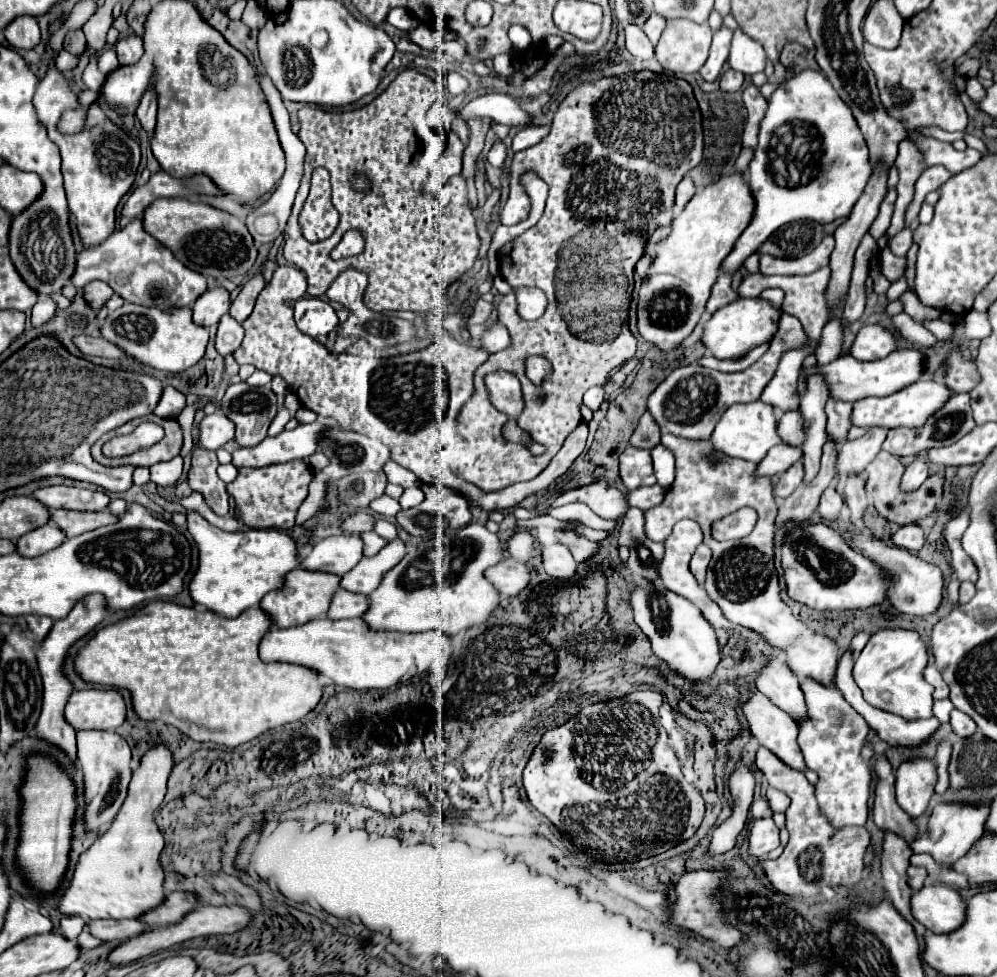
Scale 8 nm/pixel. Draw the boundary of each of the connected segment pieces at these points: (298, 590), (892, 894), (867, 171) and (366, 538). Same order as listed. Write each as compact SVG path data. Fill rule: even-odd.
M293 569L283 577L283 585L279 589L269 591L259 603L261 611L267 613L267 617L273 621L275 627L293 627L307 623L311 619L325 617L325 611L329 607L329 599L333 591L339 589L339 575L329 573L317 573L317 571L305 571L305 569Z
M883 831L883 845L881 845L881 855L879 855L879 863L881 863L881 875L883 875L883 887L889 895L889 899L893 901L895 909L913 923L917 937L921 939L923 933L927 933L925 927L921 927L911 915L909 915L909 895L911 889L905 883L907 875L907 867L909 867L909 857L911 851L905 843L903 837L899 837L893 831Z
M803 69L793 79L779 85L769 99L769 109L767 115L763 117L759 131L759 145L755 149L753 161L749 163L749 185L755 197L753 221L737 239L733 251L723 259L721 273L735 275L741 269L743 261L751 253L755 253L761 247L761 243L781 225L799 219L831 223L839 217L847 217L853 205L857 203L857 199L863 195L869 175L871 175L869 151L865 147L865 139L861 131L857 131L857 123L849 107L841 103L841 97L837 95L837 91L833 91L831 83L825 79L823 73L813 69Z
M369 531L365 535L361 535L361 541L363 541L363 547L365 547L365 557L373 557L375 553L379 553L379 549L387 543L385 539L381 539L377 533Z

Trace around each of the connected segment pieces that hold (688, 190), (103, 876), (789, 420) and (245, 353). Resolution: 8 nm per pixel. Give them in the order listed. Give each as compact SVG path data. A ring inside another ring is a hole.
M685 177L677 187L677 209L683 209L683 205L695 195L695 183L691 177Z
M151 745L133 771L129 795L117 813L111 827L97 837L97 841L79 857L73 877L57 903L63 915L81 915L89 919L137 919L141 911L157 907L163 893L163 871L159 853L163 837L153 821L153 811L161 805L169 775L175 767L175 757L169 747Z
M787 411L777 421L777 433L783 443L799 447L803 443L803 431L801 431L801 415L795 411Z
M277 267L273 279L259 293L253 313L243 321L245 339L233 357L239 365L253 365L269 375L279 375L287 381L289 389L299 401L315 411L321 419L337 423L345 431L355 431L385 443L391 451L391 459L401 467L413 471L423 483L445 485L487 511L501 511L515 507L525 497L547 489L557 477L561 477L571 463L585 449L587 423L581 423L563 443L561 451L549 463L545 471L527 483L515 483L499 491L485 493L465 479L457 477L447 467L447 454L451 454L453 441L457 439L457 417L461 405L473 397L473 375L489 353L471 345L461 345L449 335L435 337L433 345L425 351L401 355L401 357L353 357L333 355L319 341L301 333L293 321L293 309L285 303L303 297L307 281L297 267ZM451 361L451 367L447 367ZM449 369L455 369L455 385L449 383ZM451 425L451 427L441 427Z

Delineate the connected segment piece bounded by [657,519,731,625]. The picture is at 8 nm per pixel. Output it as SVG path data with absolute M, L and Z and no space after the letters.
M691 519L679 521L679 523L673 527L669 539L665 539L665 543L663 543L663 545L665 545L665 553L663 553L661 565L659 565L659 569L657 569L659 579L665 583L665 587L667 587L669 591L673 591L673 593L677 593L677 595L689 599L695 607L699 607L699 611L703 613L703 617L705 617L711 625L731 625L731 623L721 615L721 609L705 595L705 589L695 581L695 577L693 577L691 571L689 571L689 559L691 559L693 551L697 549L697 545L699 545L701 541L703 541L703 533L701 533L701 529L697 527L697 523L693 523Z

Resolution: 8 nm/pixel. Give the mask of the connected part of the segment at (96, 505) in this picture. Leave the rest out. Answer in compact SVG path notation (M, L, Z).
M47 485L31 493L39 503L71 511L103 511L109 507L109 495L95 489L79 489L67 485Z

